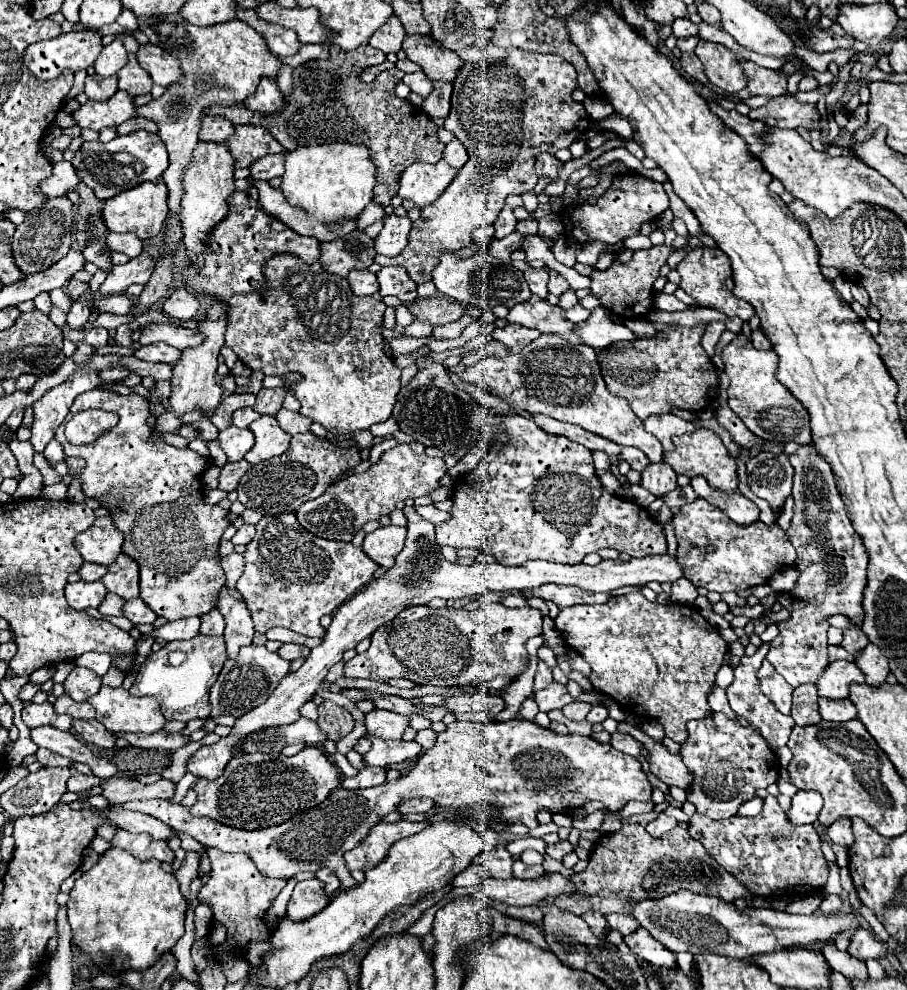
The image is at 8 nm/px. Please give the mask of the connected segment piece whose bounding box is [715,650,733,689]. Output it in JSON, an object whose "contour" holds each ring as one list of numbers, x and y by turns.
{"contour":[[728,650,724,656,724,662,716,674,715,684,724,689,726,689,733,681,733,669,729,665,732,655,730,650]]}

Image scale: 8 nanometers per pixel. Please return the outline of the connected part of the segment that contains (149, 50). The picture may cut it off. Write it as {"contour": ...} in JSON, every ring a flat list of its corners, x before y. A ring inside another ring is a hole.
{"contour":[[153,44,141,46,137,52,137,60,141,68,147,70,151,80,163,88,169,88,171,84,181,82,183,78,181,62,159,46,153,46]]}

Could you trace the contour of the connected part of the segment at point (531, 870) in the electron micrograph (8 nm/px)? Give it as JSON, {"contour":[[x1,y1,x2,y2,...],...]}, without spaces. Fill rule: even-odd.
{"contour":[[515,860,515,864,513,864,513,876,515,878,527,880,527,878,539,878,541,874,545,874,543,866,527,866,521,860]]}

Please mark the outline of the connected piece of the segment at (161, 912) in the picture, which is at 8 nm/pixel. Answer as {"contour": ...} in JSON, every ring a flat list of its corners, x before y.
{"contour":[[109,848,101,854,99,862,83,872,83,876,75,882,69,892,69,924,73,928,73,942,79,944,83,952,87,952,93,960,101,962,103,954,113,958,113,966,117,970,151,968,163,952,169,952,175,942,183,936,183,918,185,918,185,898,179,890,179,884,173,874,163,872,157,860,137,860,123,848]]}

